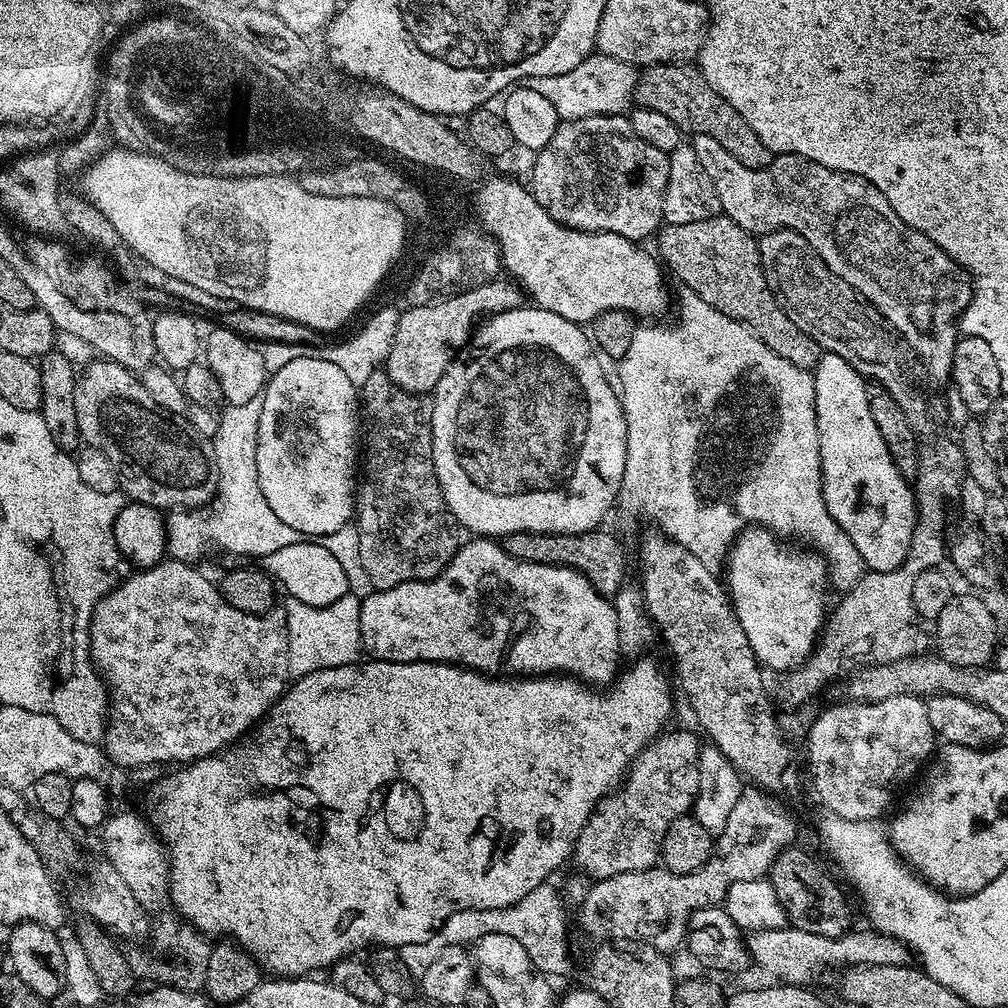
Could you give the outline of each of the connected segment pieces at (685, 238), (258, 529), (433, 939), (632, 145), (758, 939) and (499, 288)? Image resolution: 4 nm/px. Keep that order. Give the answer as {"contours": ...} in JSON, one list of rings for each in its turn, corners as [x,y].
{"contours":[[[[721,214],[703,221],[663,225],[657,238],[659,259],[676,274],[683,287],[698,294],[702,302],[710,302],[714,310],[742,322],[778,358],[786,358],[786,362],[799,368],[815,369],[822,349],[810,334],[790,322],[788,313],[776,301],[764,277],[760,245],[753,233]]],[[[258,395],[250,398],[250,402],[228,404],[225,412],[219,413],[218,434],[210,440],[212,453],[216,456],[216,494],[211,504],[205,507],[176,510],[167,517],[167,555],[171,559],[195,565],[200,562],[196,560],[211,552],[262,558],[266,554],[274,554],[274,550],[282,550],[282,546],[294,546],[294,542],[301,540],[298,530],[286,526],[286,522],[270,510],[270,502],[266,502],[266,494],[262,494],[262,486],[258,486],[256,447],[263,401],[263,395]]],[[[549,882],[534,886],[526,898],[522,898],[512,908],[495,908],[494,910],[458,910],[426,942],[404,944],[398,955],[410,974],[415,978],[422,977],[434,963],[434,958],[444,954],[450,946],[472,946],[477,940],[486,938],[486,934],[510,934],[522,942],[522,950],[530,954],[530,962],[535,968],[549,978],[568,976],[572,972],[572,960],[568,957],[568,936],[564,933],[564,900]]],[[[587,116],[565,120],[554,130],[554,138],[535,153],[530,191],[538,203],[568,228],[583,232],[616,232],[622,238],[644,242],[661,227],[662,198],[666,192],[669,153],[642,142],[630,126],[628,116]]],[[[785,926],[767,928],[757,932],[748,932],[746,943],[748,955],[753,965],[765,968],[777,981],[785,985],[811,985],[823,974],[824,968],[839,966],[863,966],[866,964],[889,964],[898,966],[905,963],[910,956],[910,949],[896,937],[875,930],[856,932],[849,930],[846,935],[834,938],[822,938],[822,934],[810,934],[801,928]]],[[[485,279],[477,288],[468,288],[457,296],[448,296],[437,304],[427,302],[416,307],[408,306],[404,308],[405,312],[399,313],[386,371],[402,391],[413,394],[435,393],[442,374],[446,374],[456,353],[471,340],[481,317],[485,314],[494,317],[499,312],[509,312],[525,303],[525,293],[515,280],[500,279]]]]}

